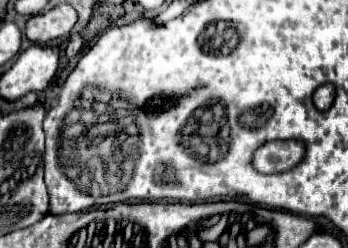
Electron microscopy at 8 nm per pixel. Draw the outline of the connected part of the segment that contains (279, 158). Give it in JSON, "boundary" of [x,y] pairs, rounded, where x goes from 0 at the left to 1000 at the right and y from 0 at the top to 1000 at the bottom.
{"boundary":[[[862,560],[770,569],[730,609],[724,673],[759,706],[816,698],[851,673],[874,641],[874,625],[879,625],[879,585]]]}

